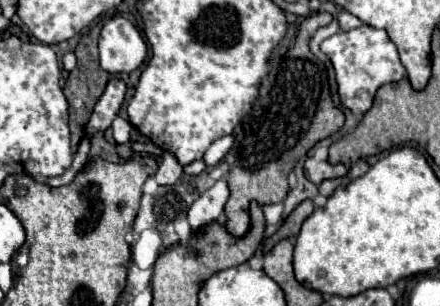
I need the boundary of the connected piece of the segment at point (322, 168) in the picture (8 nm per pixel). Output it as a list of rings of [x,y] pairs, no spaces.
[[[307,158],[305,160],[305,172],[307,172],[307,178],[313,182],[313,184],[321,184],[323,180],[329,180],[329,178],[339,178],[339,176],[345,176],[347,174],[347,168],[343,164],[329,164],[329,162],[319,162],[315,158]]]

